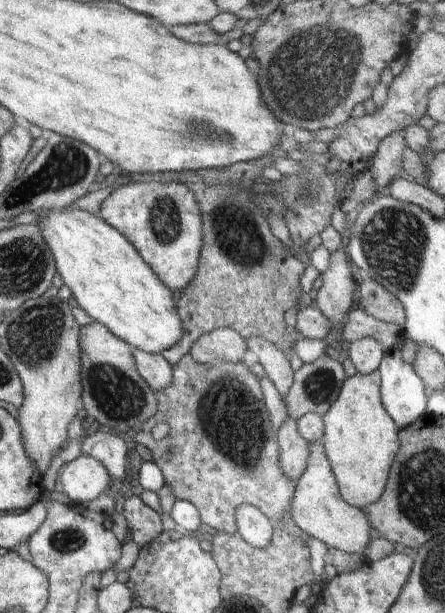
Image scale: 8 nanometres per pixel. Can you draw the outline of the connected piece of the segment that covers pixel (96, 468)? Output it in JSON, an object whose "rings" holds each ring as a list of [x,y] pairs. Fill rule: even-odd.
{"rings":[[[81,454],[62,467],[57,485],[71,502],[91,504],[101,493],[106,493],[110,477],[105,465],[92,456]]]}

